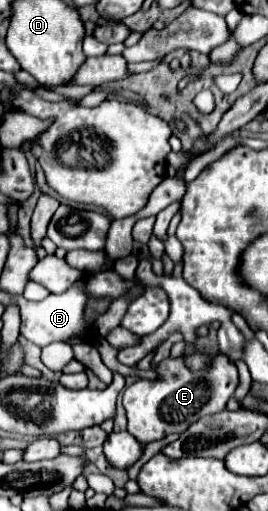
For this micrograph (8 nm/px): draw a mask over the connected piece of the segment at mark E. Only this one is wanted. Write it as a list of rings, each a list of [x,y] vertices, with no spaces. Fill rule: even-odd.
[[[217,355],[211,363],[211,369],[201,373],[189,371],[183,359],[165,359],[157,365],[157,371],[161,375],[159,381],[141,379],[135,385],[129,385],[123,393],[123,405],[127,409],[129,421],[127,431],[145,445],[171,433],[183,433],[185,427],[197,419],[223,411],[239,385],[237,365],[231,363],[225,355]]]

